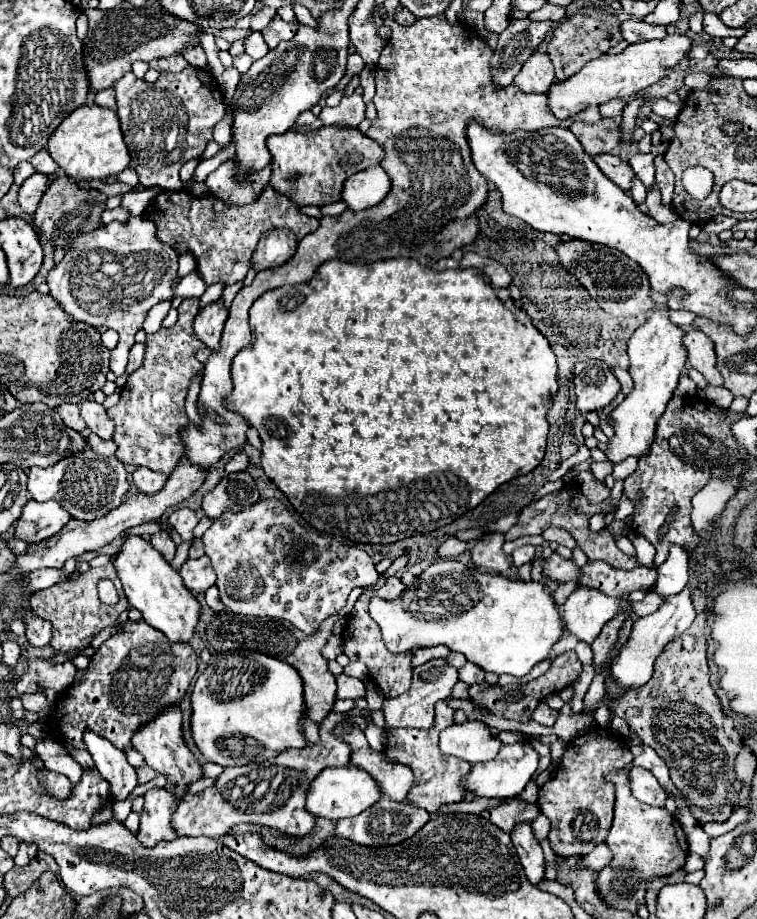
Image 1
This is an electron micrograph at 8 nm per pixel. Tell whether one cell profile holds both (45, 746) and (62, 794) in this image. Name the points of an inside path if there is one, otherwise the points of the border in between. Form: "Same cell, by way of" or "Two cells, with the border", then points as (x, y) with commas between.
Two cells, with the border (45, 769), (48, 771), (54, 771), (60, 774), (64, 774), (64, 776), (67, 776), (68, 780), (70, 780), (70, 782), (73, 785)

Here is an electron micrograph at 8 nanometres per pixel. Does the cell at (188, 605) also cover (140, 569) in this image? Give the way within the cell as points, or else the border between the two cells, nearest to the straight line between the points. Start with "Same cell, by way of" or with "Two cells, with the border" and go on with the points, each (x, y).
Same cell, by way of (149, 589)

